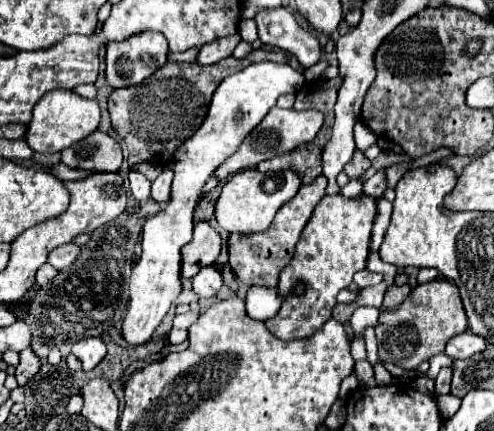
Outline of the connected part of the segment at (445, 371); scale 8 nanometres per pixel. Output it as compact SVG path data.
M442 368L436 376L436 396L448 394L450 392L450 378L452 378L452 370L450 368Z

